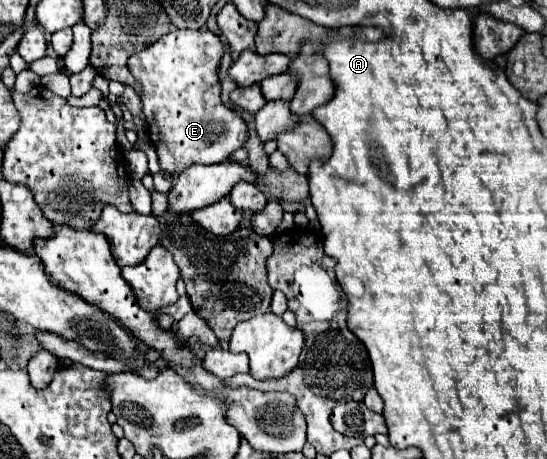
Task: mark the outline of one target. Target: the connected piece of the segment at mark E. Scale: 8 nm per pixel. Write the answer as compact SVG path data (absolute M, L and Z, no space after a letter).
M173 28L169 34L147 46L143 52L131 54L127 66L133 78L141 84L141 104L147 120L147 136L159 154L159 166L165 174L181 174L193 164L219 164L225 162L231 152L239 150L247 140L247 126L221 102L221 84L217 78L219 60L223 46L219 36L209 30L179 30Z

